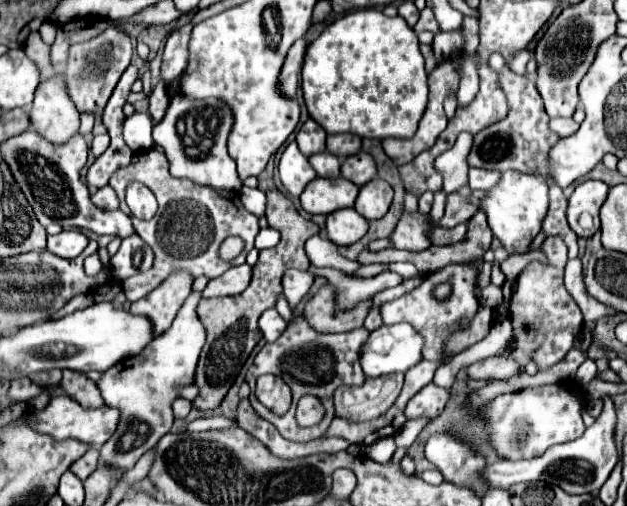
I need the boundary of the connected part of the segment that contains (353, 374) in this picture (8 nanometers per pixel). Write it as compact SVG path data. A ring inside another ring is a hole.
M297 315L295 319L289 321L287 329L283 331L283 335L273 341L273 343L267 343L255 357L253 365L249 367L247 371L247 383L251 387L251 405L257 407L259 405L259 399L255 397L255 381L259 375L263 373L273 373L277 377L283 377L283 381L291 387L293 391L293 405L287 413L283 415L275 415L275 419L271 421L279 433L289 439L289 441L299 441L299 443L307 443L307 441L313 441L313 439L319 439L323 435L323 431L327 431L329 423L333 421L333 407L331 407L331 395L333 391L347 383L347 385L355 385L355 383L363 383L363 371L361 371L361 363L359 363L359 357L361 357L361 347L363 343L367 341L369 337L369 331L365 327L359 327L359 329L353 329L353 331L347 331L347 333L317 333L305 319L305 315ZM303 395L313 395L321 401L321 405L325 407L325 415L323 419L319 421L319 425L313 425L313 427L299 427L295 423L295 403L299 401L299 397Z

